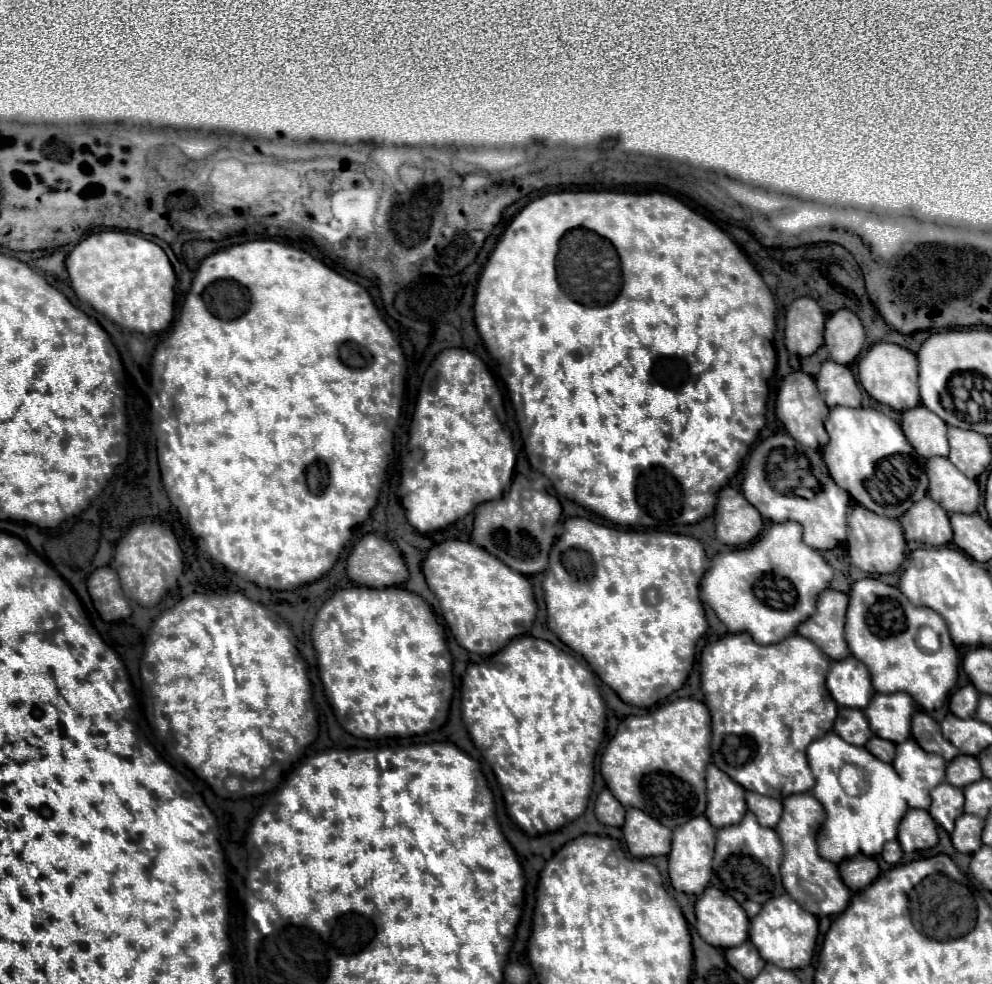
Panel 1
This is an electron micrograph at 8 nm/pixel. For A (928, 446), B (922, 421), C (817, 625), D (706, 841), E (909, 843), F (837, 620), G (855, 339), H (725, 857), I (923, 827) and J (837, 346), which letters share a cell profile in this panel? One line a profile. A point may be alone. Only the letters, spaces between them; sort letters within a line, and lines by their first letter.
A B
C F
D
E I
G J
H

